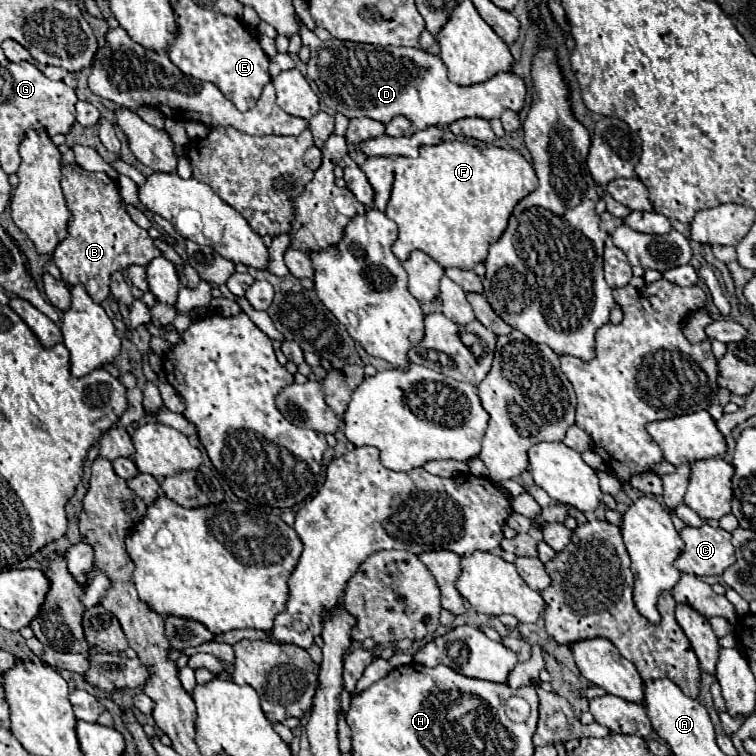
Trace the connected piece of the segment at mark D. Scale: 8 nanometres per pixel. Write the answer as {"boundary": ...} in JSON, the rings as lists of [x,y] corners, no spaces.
{"boundary":[[[298,21],[298,23],[300,23],[300,37],[302,37],[304,45],[308,45],[312,51],[312,57],[308,61],[308,79],[316,83],[322,103],[332,111],[344,113],[348,119],[372,117],[376,121],[388,123],[396,115],[406,115],[416,129],[426,129],[426,127],[446,127],[452,121],[464,119],[464,117],[484,117],[490,121],[490,119],[498,119],[500,113],[506,109],[512,109],[518,113],[526,105],[528,87],[526,87],[524,79],[520,79],[512,71],[502,71],[484,83],[462,87],[462,85],[452,83],[446,77],[446,65],[442,63],[442,59],[436,55],[430,55],[424,49],[364,45],[364,43],[338,41],[338,39],[322,41],[302,21]]]}

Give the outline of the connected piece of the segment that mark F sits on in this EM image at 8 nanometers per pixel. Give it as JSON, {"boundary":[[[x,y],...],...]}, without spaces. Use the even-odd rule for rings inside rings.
{"boundary":[[[440,141],[438,145],[422,145],[420,155],[416,159],[403,156],[368,157],[362,165],[362,171],[366,173],[370,185],[376,191],[374,205],[378,210],[386,210],[386,215],[396,221],[398,233],[412,233],[412,239],[400,239],[398,243],[394,243],[392,253],[400,261],[404,261],[414,249],[420,249],[428,253],[434,261],[438,261],[442,267],[460,269],[472,269],[476,263],[486,259],[488,247],[500,239],[516,203],[530,195],[538,185],[538,177],[534,173],[532,163],[528,163],[518,151],[504,151],[492,145],[480,149],[466,141]]]}

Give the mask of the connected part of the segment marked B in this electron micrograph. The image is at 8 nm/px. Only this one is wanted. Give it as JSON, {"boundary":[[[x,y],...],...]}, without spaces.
{"boundary":[[[76,163],[64,165],[62,173],[62,191],[72,213],[72,229],[66,229],[68,237],[57,245],[53,262],[68,285],[82,283],[88,295],[102,303],[110,295],[110,275],[116,269],[122,271],[130,265],[146,267],[160,251],[152,245],[150,235],[120,209],[118,185],[106,173],[90,173]]]}

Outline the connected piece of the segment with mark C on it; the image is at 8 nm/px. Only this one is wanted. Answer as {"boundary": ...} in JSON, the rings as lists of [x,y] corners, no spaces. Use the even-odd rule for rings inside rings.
{"boundary":[[[684,527],[680,537],[684,541],[684,551],[674,561],[674,567],[682,573],[692,573],[698,577],[722,575],[736,561],[730,533],[720,527]]]}

